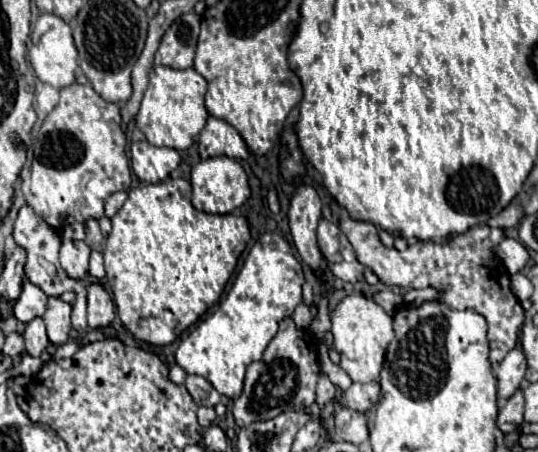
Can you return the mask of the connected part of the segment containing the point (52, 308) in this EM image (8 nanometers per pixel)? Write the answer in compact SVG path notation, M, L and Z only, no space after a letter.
M56 297L48 299L46 313L44 313L42 319L44 319L44 325L46 325L48 339L56 347L64 345L68 341L68 333L70 333L70 311L72 311L70 303L64 303L64 301L56 299Z

